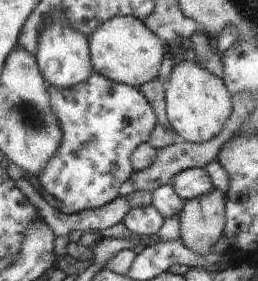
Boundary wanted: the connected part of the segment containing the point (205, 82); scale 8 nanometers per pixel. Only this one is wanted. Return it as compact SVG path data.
M183 61L174 66L164 94L171 127L180 140L189 143L201 144L215 138L233 112L232 96L227 92L222 78L217 78L196 62Z

